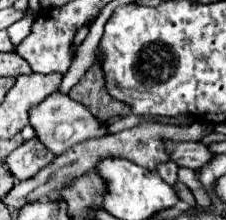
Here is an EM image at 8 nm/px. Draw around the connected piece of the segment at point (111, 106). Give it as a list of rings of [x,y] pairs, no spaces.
[[[93,64],[85,76],[71,88],[69,96],[77,102],[81,102],[93,116],[97,116],[99,120],[109,120],[115,116],[127,116],[131,114],[131,106],[127,106],[125,102],[115,100],[107,88],[105,88],[105,78],[103,78],[103,70],[99,64]]]

